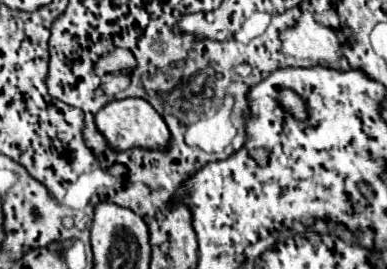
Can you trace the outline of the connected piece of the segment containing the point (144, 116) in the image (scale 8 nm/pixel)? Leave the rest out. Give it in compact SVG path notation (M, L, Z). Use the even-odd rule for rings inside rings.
M121 99L111 101L95 115L95 125L99 133L107 139L109 147L117 153L127 151L131 147L145 147L145 149L165 149L169 143L169 129L163 117L143 99Z

